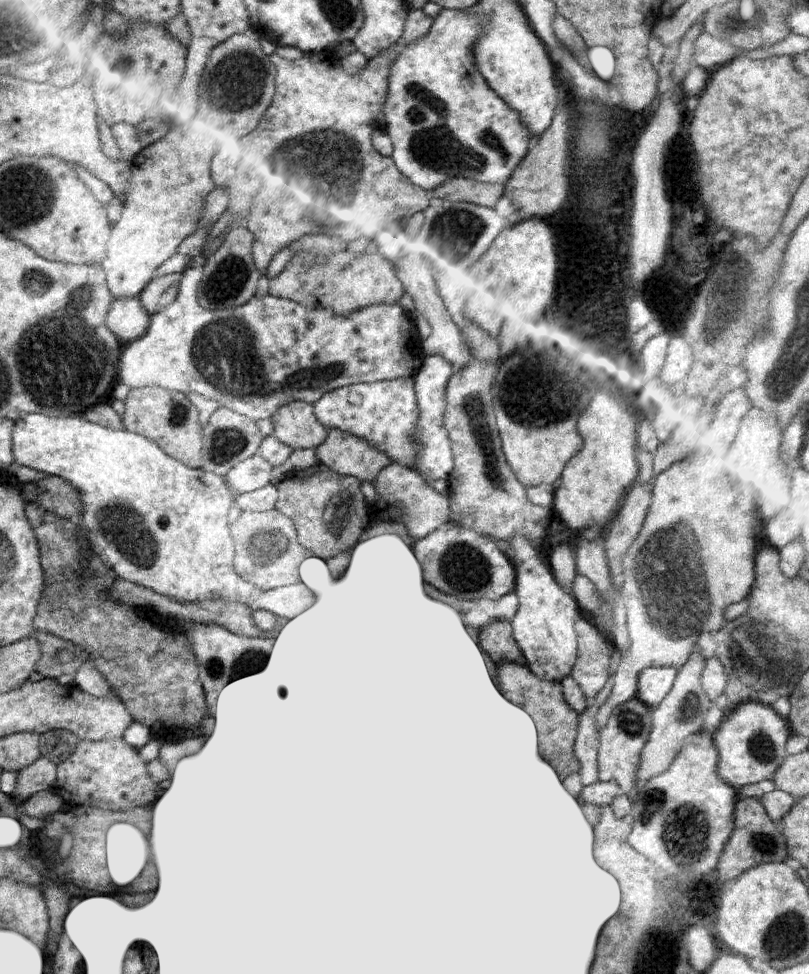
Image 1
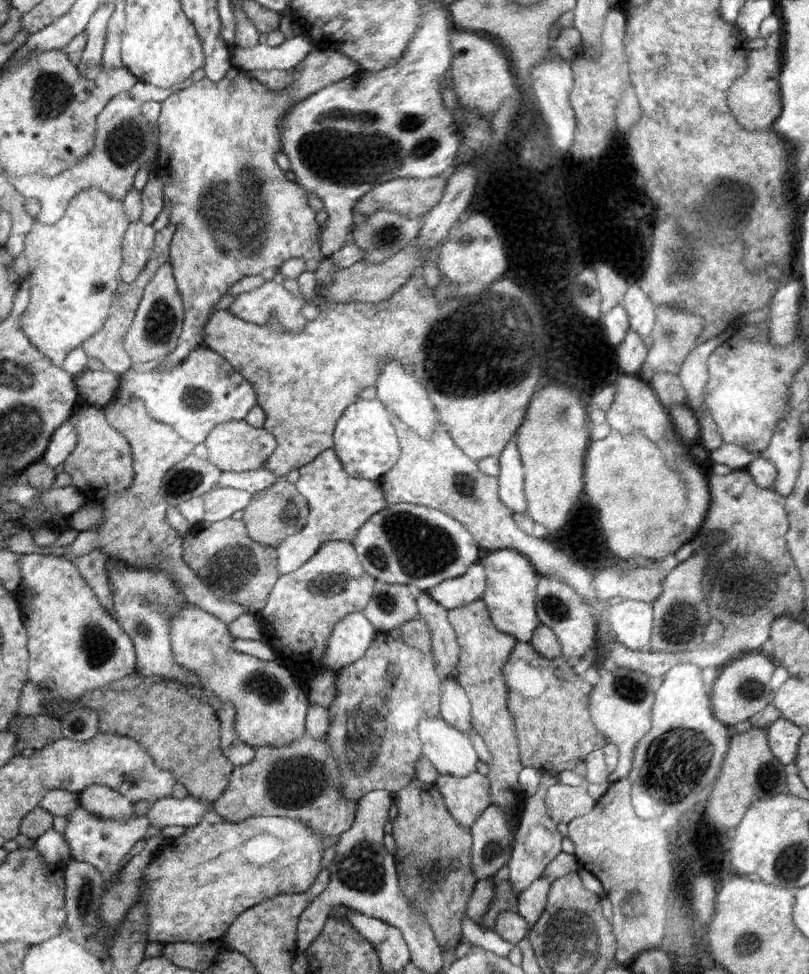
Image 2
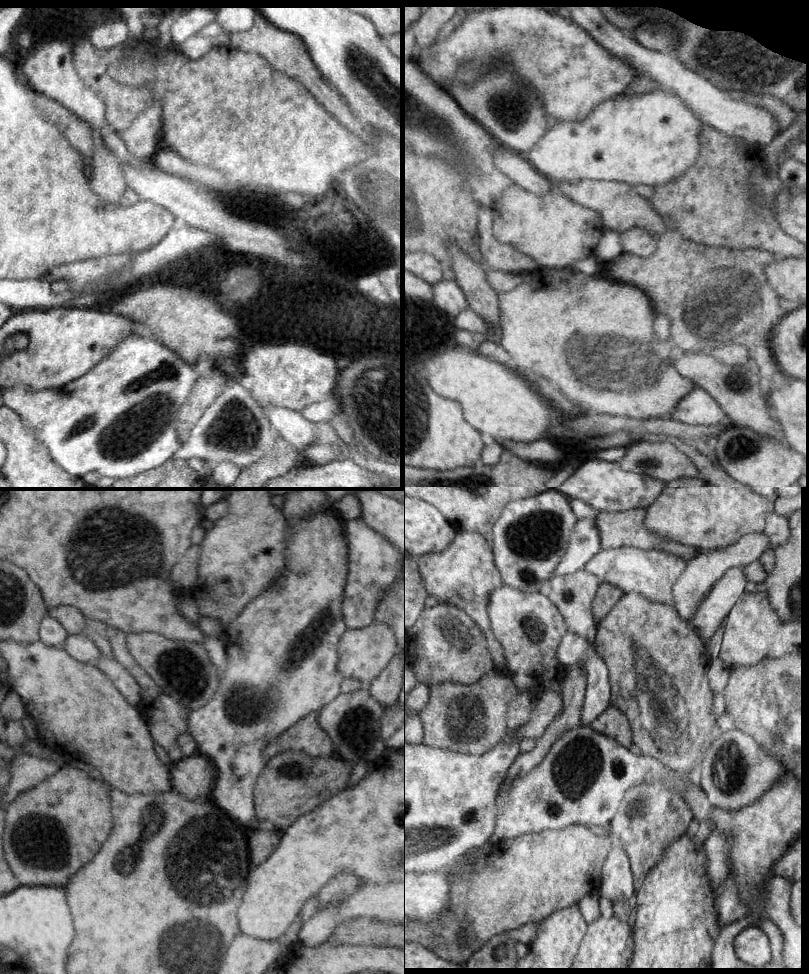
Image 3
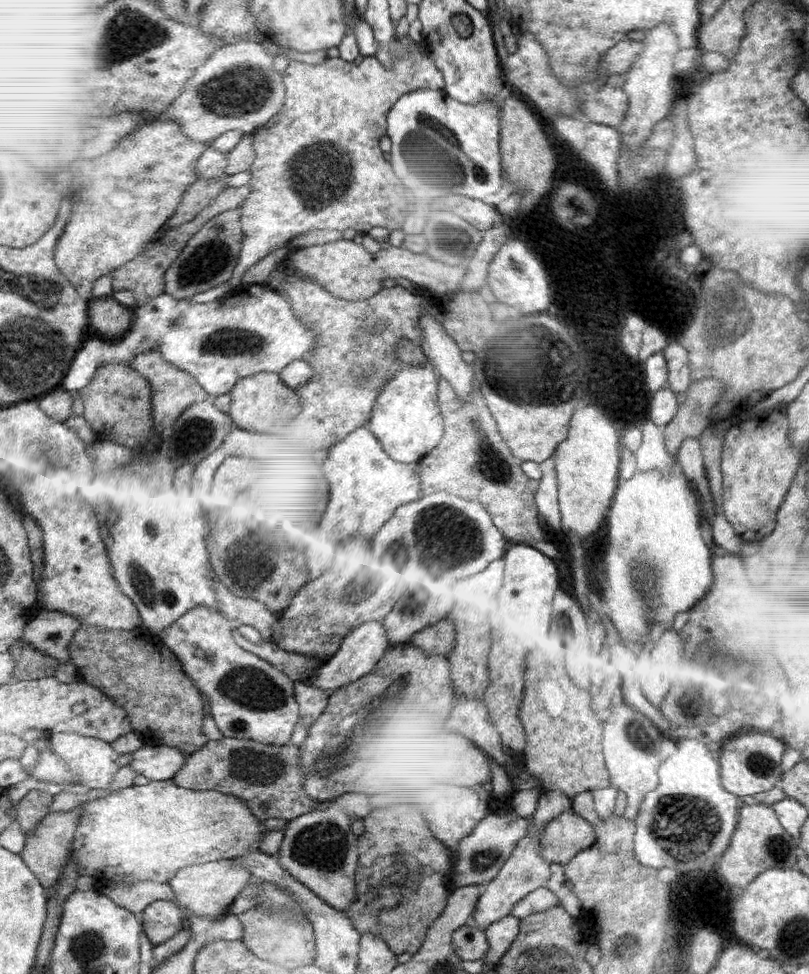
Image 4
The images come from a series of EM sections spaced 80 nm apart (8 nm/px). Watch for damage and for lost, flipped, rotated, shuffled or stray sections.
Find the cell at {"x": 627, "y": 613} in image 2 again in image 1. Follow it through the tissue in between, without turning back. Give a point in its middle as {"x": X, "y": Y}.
{"x": 657, "y": 683}

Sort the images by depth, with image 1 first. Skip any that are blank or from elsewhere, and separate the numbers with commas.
1, 3, 4, 2

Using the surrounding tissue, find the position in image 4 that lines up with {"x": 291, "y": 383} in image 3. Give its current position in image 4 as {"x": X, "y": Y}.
{"x": 507, "y": 277}

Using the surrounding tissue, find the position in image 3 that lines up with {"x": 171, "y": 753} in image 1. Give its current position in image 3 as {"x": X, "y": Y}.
{"x": 611, "y": 880}

